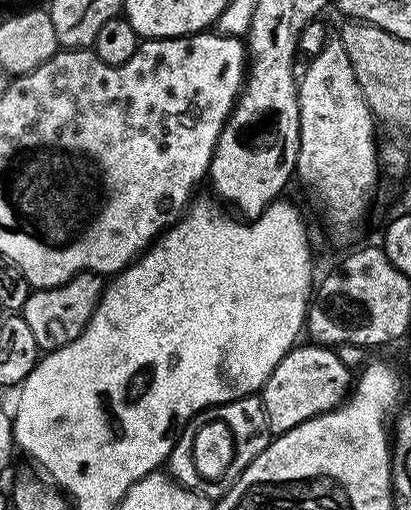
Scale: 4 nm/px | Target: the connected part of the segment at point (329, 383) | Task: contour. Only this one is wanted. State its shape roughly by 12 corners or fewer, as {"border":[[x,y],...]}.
{"border":[[297,344],[266,379],[268,432],[344,404],[354,381],[335,348]]}

